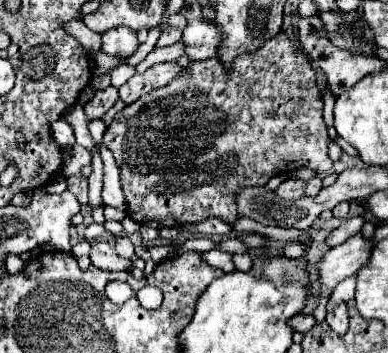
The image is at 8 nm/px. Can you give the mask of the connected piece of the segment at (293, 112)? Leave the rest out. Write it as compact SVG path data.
M279 31L275 37L265 41L265 45L259 47L257 51L237 55L229 69L219 59L207 59L207 61L191 63L181 77L177 77L175 81L171 81L169 85L165 85L161 89L155 89L155 91L143 95L139 101L127 105L119 115L115 115L113 123L109 125L107 133L103 135L103 143L113 151L115 161L121 169L121 185L123 185L123 193L127 199L127 215L133 221L137 221L139 225L147 225L147 227L155 227L155 229L157 227L175 227L175 225L201 223L209 217L219 217L225 223L231 223L231 221L238 219L234 197L239 187L265 185L273 175L279 175L285 171L295 171L299 167L313 167L317 173L329 171L333 167L333 161L329 159L329 153L327 153L329 135L327 135L327 127L325 127L321 113L323 113L323 101L321 101L321 93L317 91L313 65L295 47L295 43L287 37L287 33Z

